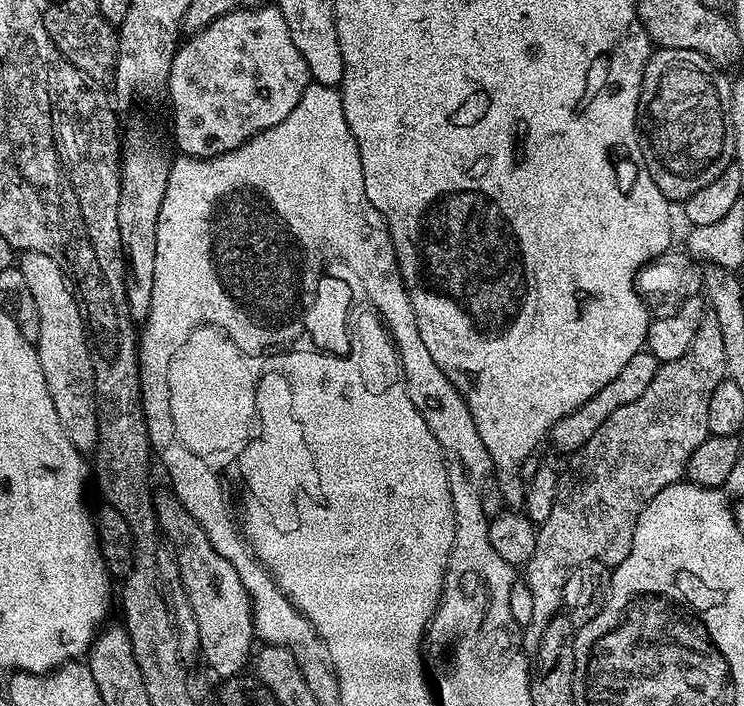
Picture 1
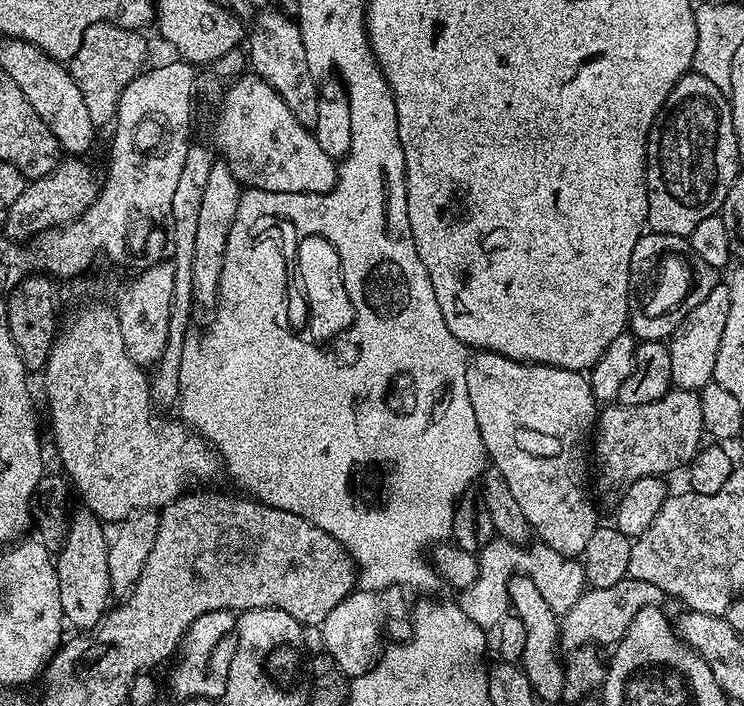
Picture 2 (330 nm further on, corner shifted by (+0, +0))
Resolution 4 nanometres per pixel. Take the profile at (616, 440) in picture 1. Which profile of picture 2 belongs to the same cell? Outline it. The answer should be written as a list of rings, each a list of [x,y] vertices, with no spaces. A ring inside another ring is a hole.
[[[673,387],[662,398],[642,406],[616,402],[605,407],[599,413],[594,429],[595,499],[600,504],[617,505],[638,478],[663,477],[671,468],[691,461],[700,451],[700,439],[705,436],[699,392]]]

